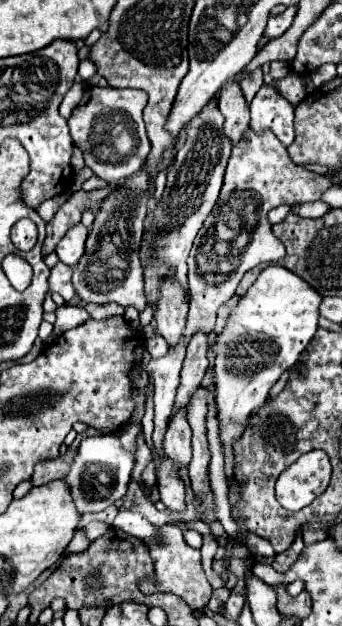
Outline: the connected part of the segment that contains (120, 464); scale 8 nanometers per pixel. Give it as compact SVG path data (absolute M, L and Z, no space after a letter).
M130 423L122 427L118 433L112 435L96 435L96 437L86 437L80 445L80 451L74 459L74 465L66 477L70 489L72 489L72 499L80 513L96 513L104 511L106 507L114 505L120 497L126 495L128 485L132 481L130 473L134 467L136 459L136 439L142 433L142 423Z

